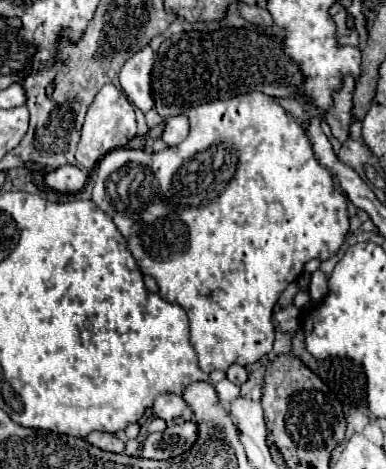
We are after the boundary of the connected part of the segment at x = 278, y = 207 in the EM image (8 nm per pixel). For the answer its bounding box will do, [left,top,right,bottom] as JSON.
[92,91,348,373]

